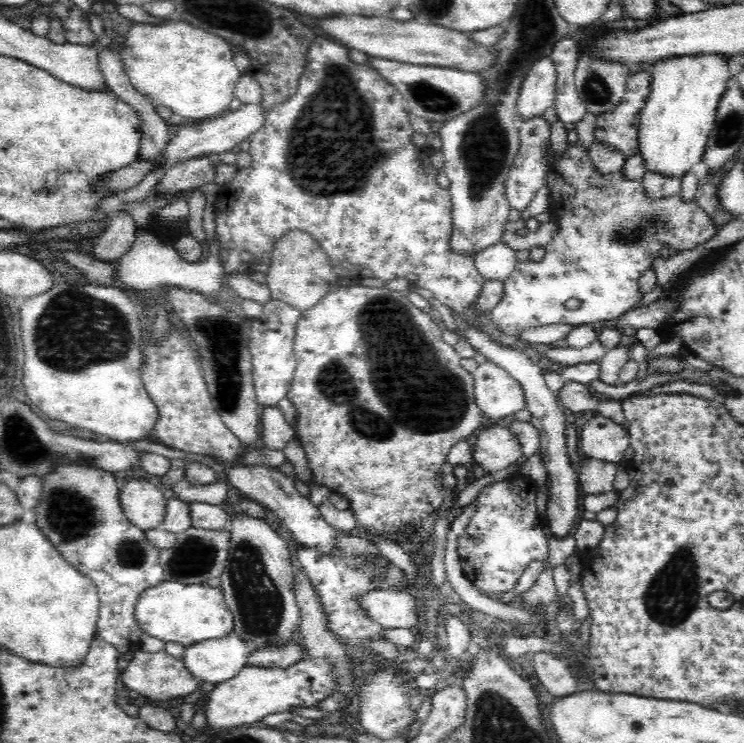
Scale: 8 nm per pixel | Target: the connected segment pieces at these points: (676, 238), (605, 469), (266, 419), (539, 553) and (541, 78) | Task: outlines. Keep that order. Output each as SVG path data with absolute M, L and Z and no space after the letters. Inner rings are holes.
M574 140L568 142L561 155L554 155L550 149L548 144L541 150L545 151L545 184L549 186L551 198L548 212L557 222L557 231L552 242L545 246L544 258L540 262L530 259L517 263L514 272L502 281L504 297L491 311L491 318L507 333L548 324L590 325L618 319L643 299L644 295L638 290L638 278L652 266L652 260L660 256L662 248L696 248L720 230L696 201L684 201L680 193L652 197L644 188L643 179L626 180L620 171L600 174L592 166L588 150ZM572 299L580 304L576 310L566 309L566 302Z
M586 458L579 466L579 488L586 494L602 494L612 492L617 463L598 458Z
M276 404L264 407L260 428L262 428L261 444L266 448L283 449L286 443L296 437L295 428L290 427Z
M522 474L499 479L479 492L475 513L458 537L457 552L464 576L480 593L512 592L526 566L548 556L545 522L538 515L534 500L536 484Z
M539 57L529 67L520 86L517 99L518 115L528 120L542 116L544 111L555 104L557 72L550 57Z

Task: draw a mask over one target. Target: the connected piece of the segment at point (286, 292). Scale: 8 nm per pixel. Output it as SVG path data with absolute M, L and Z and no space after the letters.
M288 231L279 238L271 252L271 263L262 280L272 293L272 298L280 300L302 312L313 308L322 297L339 285L340 277L329 263L328 255L321 246L304 231Z

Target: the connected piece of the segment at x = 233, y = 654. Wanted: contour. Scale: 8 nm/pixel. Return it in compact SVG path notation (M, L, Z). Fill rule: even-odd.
M232 632L222 638L210 638L185 647L184 664L201 682L218 684L244 668L252 648Z

